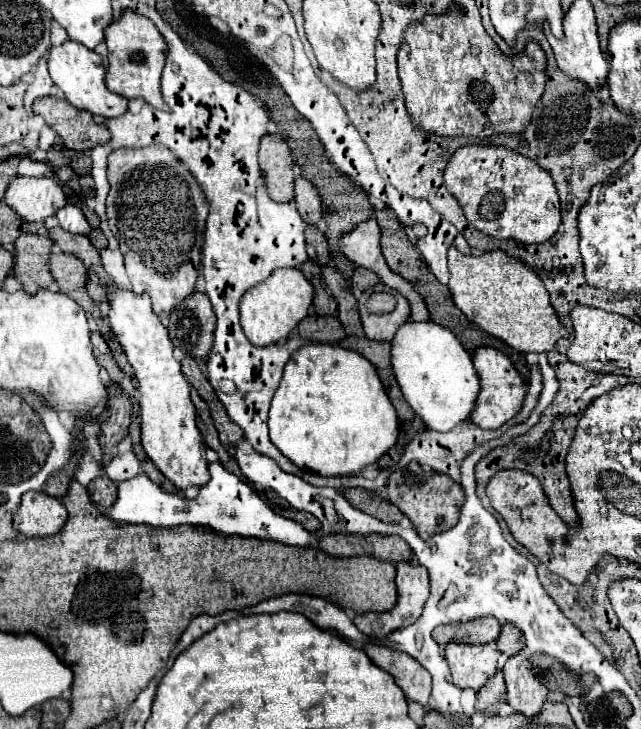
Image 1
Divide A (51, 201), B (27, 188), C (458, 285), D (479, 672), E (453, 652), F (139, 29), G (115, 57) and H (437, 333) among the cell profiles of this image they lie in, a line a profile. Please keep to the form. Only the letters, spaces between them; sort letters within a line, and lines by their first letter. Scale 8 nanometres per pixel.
A B
C
D E
F G
H

